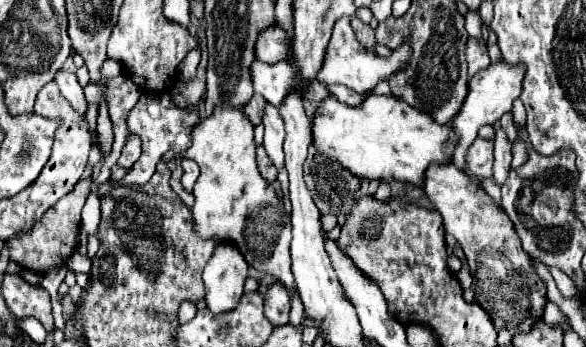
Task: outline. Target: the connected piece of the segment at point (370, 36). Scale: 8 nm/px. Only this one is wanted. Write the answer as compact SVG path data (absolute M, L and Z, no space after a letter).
M353 16L351 26L353 26L353 32L361 44L365 44L367 48L375 46L375 30L369 24L361 24L361 20L357 16Z

